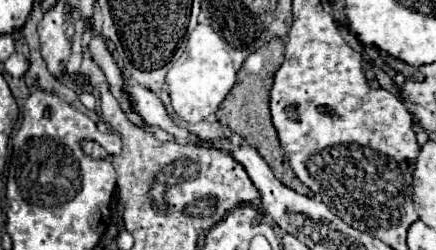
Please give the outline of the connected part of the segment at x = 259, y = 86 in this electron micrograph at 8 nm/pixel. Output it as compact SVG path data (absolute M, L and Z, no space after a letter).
M273 38L269 40L263 48L265 52L265 64L259 72L247 72L245 68L237 74L237 82L231 88L231 92L227 94L227 98L223 100L223 104L217 110L217 118L221 124L229 126L235 134L239 134L243 140L247 140L255 150L259 150L259 154L263 156L263 160L269 164L269 168L273 170L273 174L289 188L297 190L299 194L311 194L311 190L293 174L291 166L287 164L283 146L277 138L277 132L271 124L271 114L269 114L269 90L273 84L273 76L279 70L279 66L283 64L283 52L285 52L285 40L283 38Z

